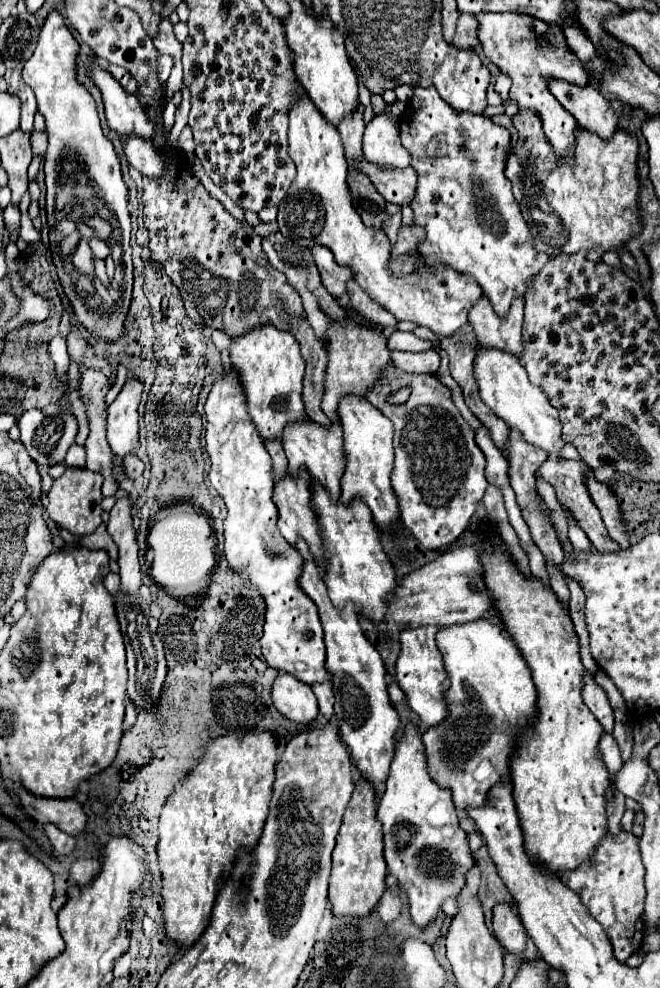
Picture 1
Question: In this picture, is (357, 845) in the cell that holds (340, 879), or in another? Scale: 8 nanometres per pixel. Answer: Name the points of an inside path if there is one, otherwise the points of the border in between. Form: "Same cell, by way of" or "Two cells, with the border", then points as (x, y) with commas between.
Same cell, by way of (343, 870)

